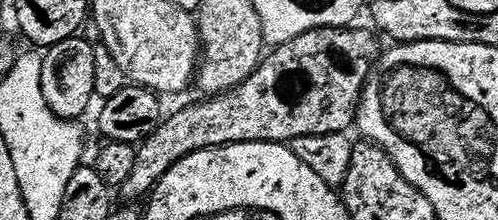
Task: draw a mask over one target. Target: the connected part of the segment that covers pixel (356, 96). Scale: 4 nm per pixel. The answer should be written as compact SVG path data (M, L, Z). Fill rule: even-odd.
M344 27L341 29L314 29L305 35L301 35L297 39L293 39L284 45L276 45L264 56L258 67L253 71L253 75L249 75L249 79L245 79L245 83L241 83L237 87L233 87L227 93L208 96L207 101L199 101L196 105L187 105L184 109L179 109L175 114L168 116L166 119L159 122L159 126L152 131L149 136L142 141L136 148L136 162L133 163L133 171L129 177L125 179L123 185L118 186L117 193L124 197L124 202L139 203L148 196L158 185L159 181L165 174L174 167L181 159L185 159L189 155L193 155L197 151L205 151L206 149L220 149L222 145L236 145L237 143L253 143L254 141L274 141L276 143L290 143L299 137L305 135L329 135L330 133L347 133L348 130L356 124L357 110L360 101L363 99L363 91L367 88L367 82L372 76L373 70L376 68L377 62L381 56L381 48L379 49L380 38L376 36L370 28L355 29L356 27Z

